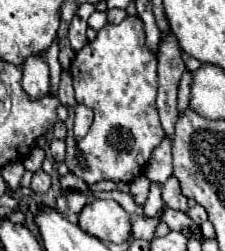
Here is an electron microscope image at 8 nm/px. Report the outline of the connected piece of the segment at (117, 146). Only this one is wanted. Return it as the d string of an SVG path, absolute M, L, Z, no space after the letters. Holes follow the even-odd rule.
M126 17L122 23L106 23L94 41L80 49L72 61L70 73L74 79L76 101L94 111L94 121L84 139L76 141L72 135L74 109L68 109L66 119L66 165L70 173L84 183L94 185L104 179L132 181L142 173L152 149L164 139L164 131L156 111L158 73L156 57L144 43L142 19ZM76 149L80 149L88 161L88 169L76 165Z

